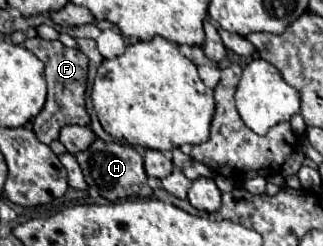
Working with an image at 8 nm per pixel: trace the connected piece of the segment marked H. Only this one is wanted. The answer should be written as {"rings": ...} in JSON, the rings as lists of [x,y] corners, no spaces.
{"rings":[[[95,139],[89,145],[89,149],[79,151],[75,157],[83,169],[87,185],[95,187],[99,191],[99,195],[109,199],[109,201],[119,201],[119,199],[129,199],[129,197],[151,197],[153,195],[151,187],[147,185],[143,157],[131,145],[105,143],[103,139]]]}

